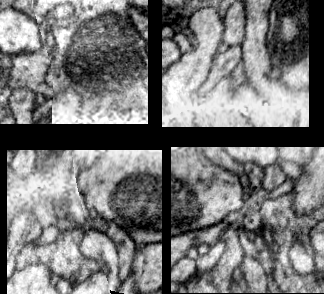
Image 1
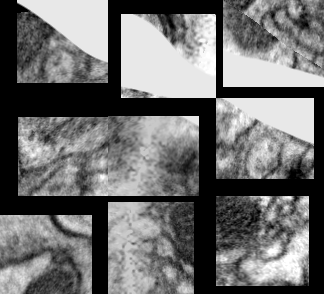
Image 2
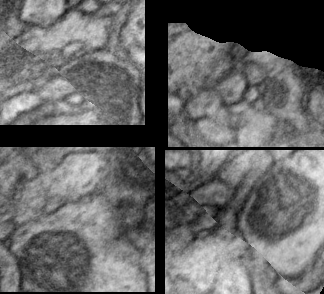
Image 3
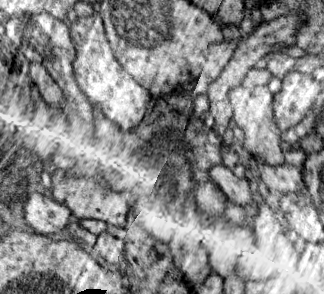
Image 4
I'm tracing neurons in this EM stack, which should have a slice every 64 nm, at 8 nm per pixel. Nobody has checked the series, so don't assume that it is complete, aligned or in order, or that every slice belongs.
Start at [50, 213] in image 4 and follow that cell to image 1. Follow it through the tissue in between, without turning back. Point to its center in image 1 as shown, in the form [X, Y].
[15, 33]

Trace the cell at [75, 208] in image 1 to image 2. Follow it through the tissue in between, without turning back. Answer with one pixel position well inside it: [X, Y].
[292, 5]

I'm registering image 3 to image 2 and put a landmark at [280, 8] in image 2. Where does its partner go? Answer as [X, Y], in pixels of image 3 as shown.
[33, 207]

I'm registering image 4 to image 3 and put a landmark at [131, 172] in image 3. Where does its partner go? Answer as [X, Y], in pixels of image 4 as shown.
[164, 121]

